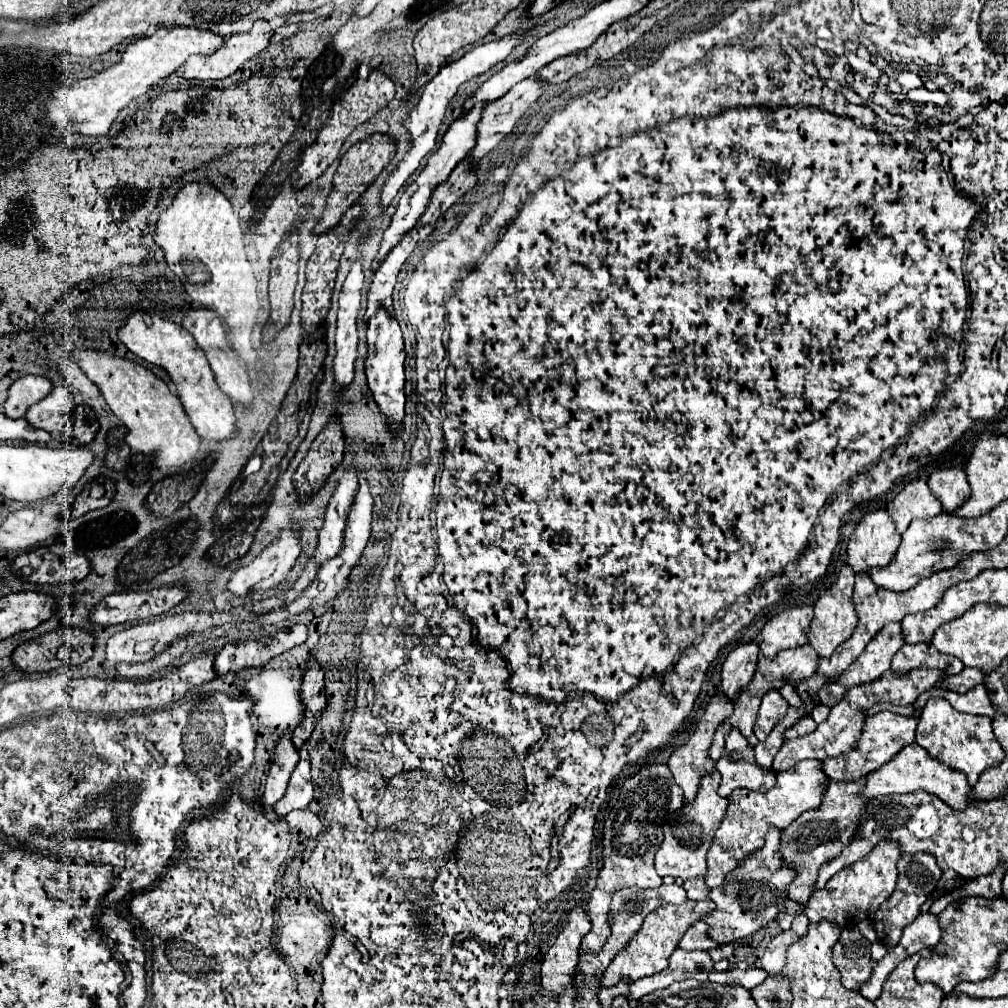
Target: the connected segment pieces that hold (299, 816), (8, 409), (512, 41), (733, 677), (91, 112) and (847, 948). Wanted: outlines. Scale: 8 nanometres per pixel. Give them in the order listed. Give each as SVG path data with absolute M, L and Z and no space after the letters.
M310 805L308 808L309 809L302 809L302 811L290 811L290 813L286 815L286 821L288 821L288 825L292 827L292 831L302 833L302 835L306 835L306 837L316 837L318 833L324 833L324 831L326 831L328 823L327 821L322 823L320 817L316 815L322 814L323 811L316 813L316 811L310 809Z
M26 375L20 377L10 389L8 389L8 399L4 403L4 415L10 419L20 419L26 415L28 407L32 403L38 403L52 391L52 383L46 377L34 377Z
M514 33L514 35L508 35L500 41L492 41L492 43L484 43L484 45L476 45L472 47L470 53L466 53L462 59L458 61L452 61L452 63L446 63L438 73L436 77L432 77L432 81L424 87L424 91L420 93L420 99L418 103L412 107L412 111L408 113L408 117L404 117L402 125L406 127L408 135L410 135L410 147L404 155L404 159L394 167L394 171L390 173L388 181L384 183L384 189L382 189L382 197L380 197L380 209L386 209L390 205L390 201L396 197L396 193L400 191L400 187L404 185L404 181L418 169L420 161L424 155L428 155L434 147L436 147L436 135L438 135L438 129L440 129L440 123L442 123L442 117L446 113L446 107L450 103L450 99L456 95L456 89L470 81L472 77L476 75L482 75L486 73L488 69L492 69L498 61L504 61L506 55L524 39L524 33Z
M750 641L736 647L722 665L722 691L728 699L736 701L736 693L746 687L756 671L758 663L758 643Z
M160 27L152 37L144 37L144 39L136 39L128 45L126 53L122 55L122 59L118 63L114 63L108 69L102 69L98 75L88 77L88 79L78 79L68 87L60 87L52 93L52 97L46 101L46 121L52 125L52 135L56 137L70 137L74 133L78 135L88 135L88 137L104 137L108 135L110 125L114 123L114 119L118 117L116 113L120 109L124 109L132 99L144 95L152 85L156 85L160 79L168 77L170 73L174 73L180 65L184 65L184 61L190 55L210 55L214 51L218 51L224 45L224 37L214 35L212 31L200 31L200 29L190 29L190 27Z
M846 927L832 947L832 961L840 971L840 981L846 989L858 989L872 973L870 941L858 927Z

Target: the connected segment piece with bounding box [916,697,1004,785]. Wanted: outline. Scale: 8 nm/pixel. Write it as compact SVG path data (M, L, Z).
M944 697L928 699L924 713L918 719L916 743L924 747L930 757L956 771L962 771L970 785L974 785L988 767L994 767L1000 763L1000 759L1004 759L1004 749L992 731L992 719L986 715L960 713Z

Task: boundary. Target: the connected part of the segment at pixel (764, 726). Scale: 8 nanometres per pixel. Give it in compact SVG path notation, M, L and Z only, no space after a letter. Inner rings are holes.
M768 691L764 695L760 711L758 711L756 727L754 727L754 735L758 737L758 741L764 741L768 737L768 733L782 719L786 709L788 709L788 701L778 691Z

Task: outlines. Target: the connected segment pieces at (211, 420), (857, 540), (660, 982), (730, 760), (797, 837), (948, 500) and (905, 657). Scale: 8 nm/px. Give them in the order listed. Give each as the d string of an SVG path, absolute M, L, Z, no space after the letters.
M134 311L128 315L128 319L118 329L118 337L126 345L126 349L132 351L136 357L140 357L156 367L162 367L168 373L168 377L174 383L178 397L188 413L192 427L196 429L196 433L202 439L226 441L234 435L234 431L236 431L234 405L228 399L228 395L224 395L220 391L220 387L216 385L204 351L198 347L198 343L192 339L192 335L188 335L188 331L184 331L182 325L178 325L170 319L162 319L148 311Z
M886 511L866 513L848 539L848 565L852 567L854 573L864 573L870 567L886 567L892 561L898 545L900 545L900 533L896 531L892 517Z
M676 949L668 959L668 969L632 983L628 1001L638 1001L640 997L644 997L656 989L664 989L664 987L672 985L674 981L684 981L684 979L706 981L708 973L712 971L712 965L714 963L706 951Z
M732 729L730 735L726 737L724 755L716 761L716 769L722 775L722 783L718 789L722 797L728 797L734 789L740 789L740 787L760 791L760 793L766 793L774 787L776 773L756 767L752 759L754 759L754 753L746 737L740 735L740 731Z
M864 777L858 781L834 781L834 779L824 779L828 781L822 805L816 811L806 811L800 815L800 819L792 821L784 831L782 831L782 859L786 863L792 863L796 867L796 879L788 885L788 899L806 903L808 897L812 895L812 885L816 881L818 869L822 863L834 859L836 855L842 853L842 849L850 843L854 831L860 825L860 819L864 817L866 801L862 797L862 787L864 787Z
M960 467L940 469L929 475L927 484L932 493L942 501L944 509L952 513L970 497L970 485L966 471Z
M904 645L892 659L892 671L896 673L906 673L912 669L920 669L920 667L936 667L940 671L944 671L946 675L956 675L964 669L962 661L952 657L952 655L944 655L940 651L936 651L936 647L922 645Z

